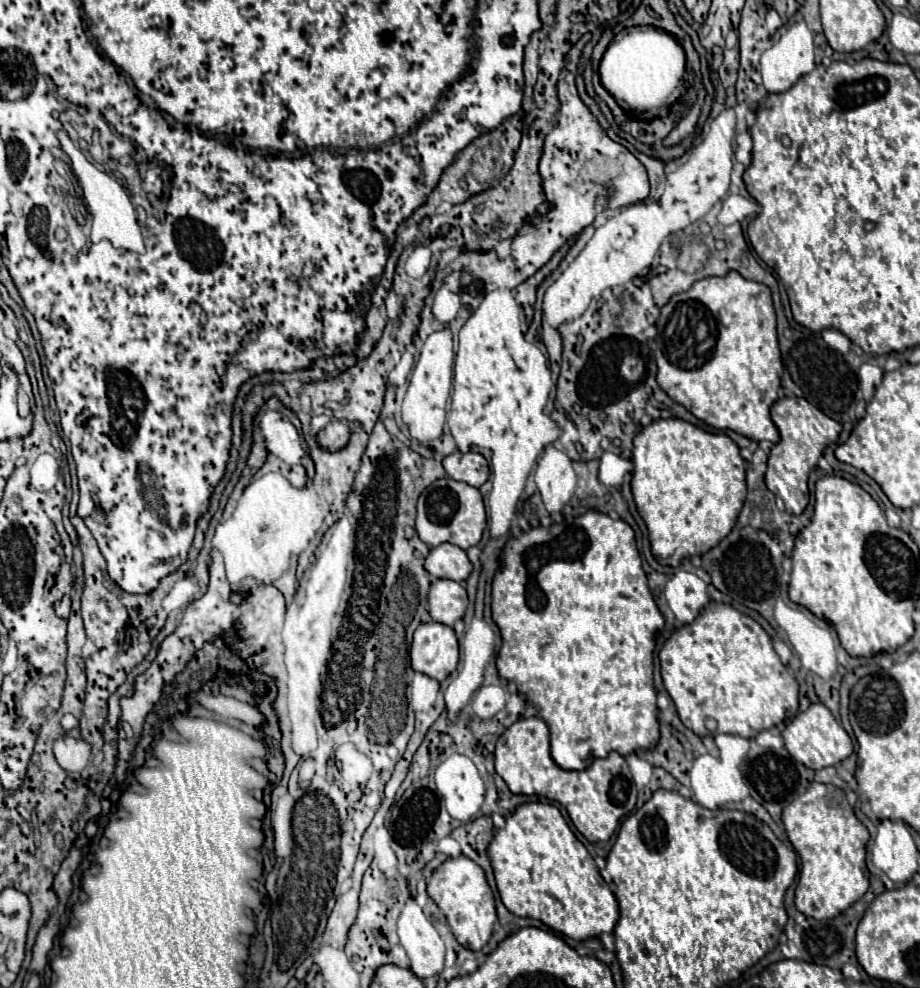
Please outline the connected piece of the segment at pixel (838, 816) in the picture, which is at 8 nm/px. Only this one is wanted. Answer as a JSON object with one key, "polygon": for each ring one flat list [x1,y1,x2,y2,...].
{"polygon":[[810,782,806,792,784,808,782,822,794,850,802,860,794,900,802,914,816,920,834,918,866,894,868,868,864,856,870,834,866,826,856,818,854,810,848,806,840,788]]}

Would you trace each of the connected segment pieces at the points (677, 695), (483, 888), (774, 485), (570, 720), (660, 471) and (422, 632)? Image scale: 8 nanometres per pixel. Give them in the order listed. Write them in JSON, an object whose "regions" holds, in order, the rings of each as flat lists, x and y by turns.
{"regions":[[[710,602,692,624,684,624,664,642,660,648,660,666,664,686,674,700,680,720,696,734,706,734,704,718,710,716,718,722,718,732,738,734,744,738,754,738,760,730,770,730,772,726,798,714,798,682,790,676,788,668,780,662,772,648,772,638,766,630,750,616,738,612,730,604]],[[466,856,448,858,442,862,430,876,426,884,428,896,436,902,436,906,444,912,454,938,470,950,482,950,482,946,490,940,490,934,496,924,496,908,494,908,494,896,486,882,486,876,478,864,474,864]],[[780,398,772,406,772,422,780,432,780,442,772,446,768,456,766,486,772,494,780,496,786,510,800,514,808,504,808,474,816,466,824,448,838,440,842,426,812,406,806,398]],[[588,510,582,514,582,534,578,524,568,522,556,522,548,528,538,526,530,528,528,532,522,532,516,538,510,538,500,554,500,570,494,576,492,582,492,620,500,628,502,644,498,650,496,666,502,678,508,682,514,682,518,692,526,696,526,700,536,706,544,718,544,722,550,728,550,752,552,760,564,768,564,770,584,770,590,766,592,758,604,758,610,750,620,752,622,756,628,756,630,752,636,752,638,748,652,748,658,742,658,708,656,708,656,692,652,682,652,652,656,646,656,634,664,628,664,616,660,614,646,582,646,574,640,564,636,540,632,528,624,520,612,520,604,512]],[[660,418,642,428,632,450,632,496,638,514,648,526,654,558,664,566,678,566,682,558,714,548,732,528,746,498,746,474,740,448,726,434,710,434,686,420]],[[438,622,420,624,410,646,412,670,438,682,448,678,458,666,458,640,450,626]]]}

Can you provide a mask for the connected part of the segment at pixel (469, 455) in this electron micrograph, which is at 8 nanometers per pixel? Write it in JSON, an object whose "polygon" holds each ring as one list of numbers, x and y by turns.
{"polygon":[[456,450,450,456,446,456,442,464,444,464,444,470,450,478,466,482,474,488,480,488,490,476,488,462,478,452,466,452,464,454,464,452]]}

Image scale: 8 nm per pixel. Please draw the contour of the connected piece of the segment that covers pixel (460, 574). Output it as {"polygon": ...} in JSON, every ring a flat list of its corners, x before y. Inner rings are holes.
{"polygon":[[440,544,430,550,424,568,434,578,448,578,454,582,462,582,470,576,472,564,466,552,454,544]]}

